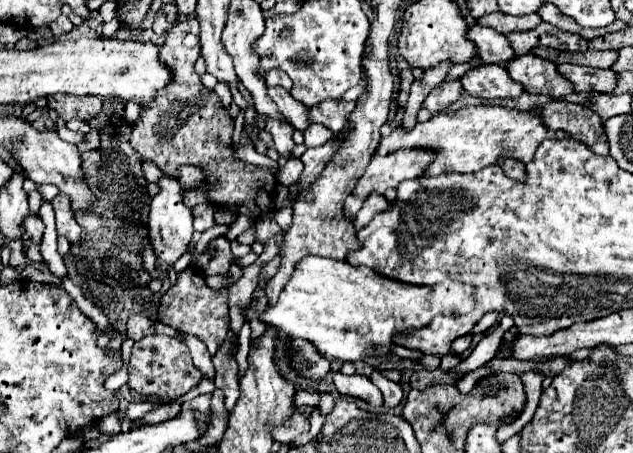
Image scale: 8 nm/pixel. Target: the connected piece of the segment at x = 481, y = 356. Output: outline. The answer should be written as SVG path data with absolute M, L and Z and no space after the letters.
M505 315L499 327L491 334L486 335L479 344L474 348L471 355L463 360L459 365L450 369L451 375L465 375L468 372L474 371L484 365L487 361L491 360L495 354L503 334L514 325L514 318Z

